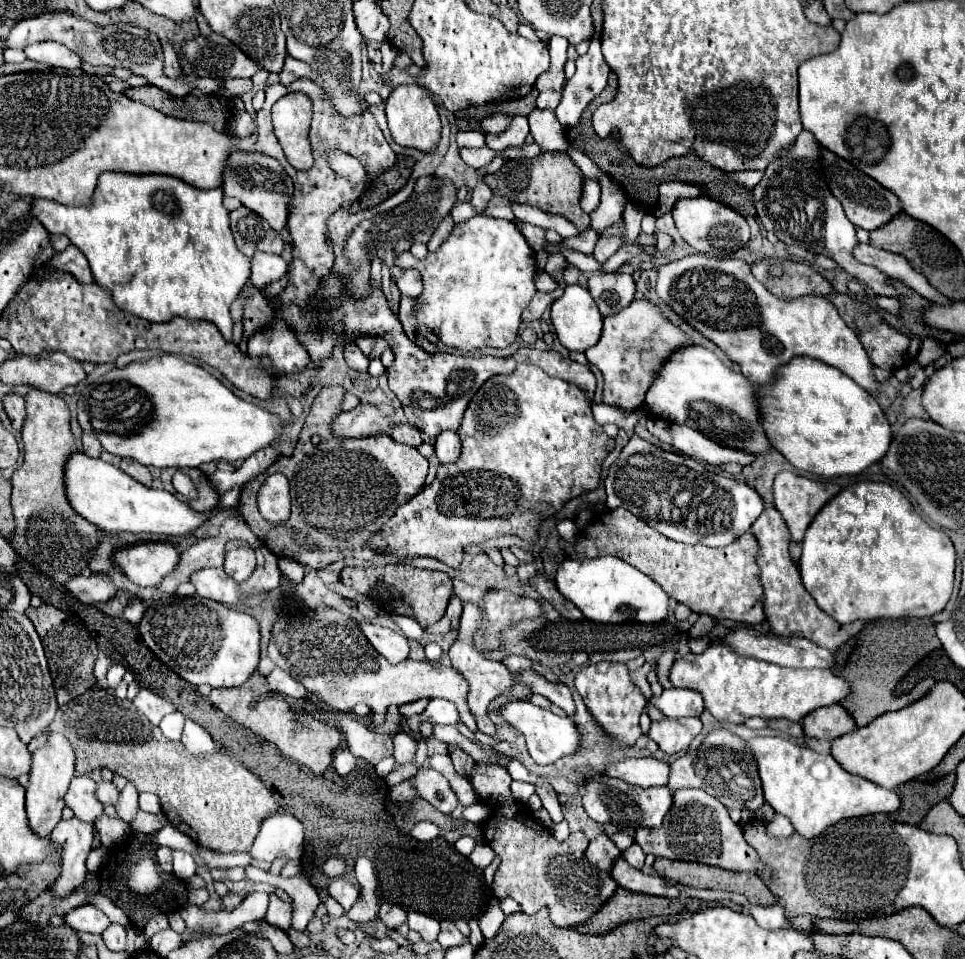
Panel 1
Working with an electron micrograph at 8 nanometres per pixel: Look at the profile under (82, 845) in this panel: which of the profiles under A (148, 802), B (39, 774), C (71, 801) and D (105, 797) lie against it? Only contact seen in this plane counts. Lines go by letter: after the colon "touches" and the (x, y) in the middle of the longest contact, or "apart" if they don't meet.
A: apart
B: touches (54, 827)
C: touches (83, 820)
D: apart

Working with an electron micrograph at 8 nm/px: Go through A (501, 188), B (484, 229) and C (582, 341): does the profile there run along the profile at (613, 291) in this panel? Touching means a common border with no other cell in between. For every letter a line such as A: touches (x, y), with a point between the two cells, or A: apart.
A: apart
B: apart
C: touches (594, 302)

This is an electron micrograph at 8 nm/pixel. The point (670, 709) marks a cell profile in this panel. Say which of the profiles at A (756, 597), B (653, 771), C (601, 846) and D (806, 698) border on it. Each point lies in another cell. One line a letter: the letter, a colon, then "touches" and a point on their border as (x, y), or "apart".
A: apart
B: apart
C: apart
D: touches (692, 690)

